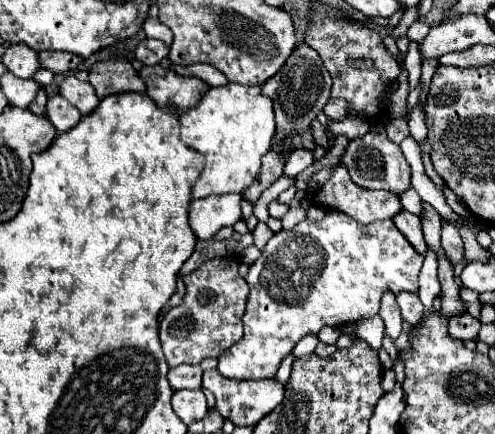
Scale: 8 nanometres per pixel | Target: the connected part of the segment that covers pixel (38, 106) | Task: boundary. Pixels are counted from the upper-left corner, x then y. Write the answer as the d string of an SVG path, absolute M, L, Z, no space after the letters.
M41 88L39 94L37 94L37 98L31 102L29 110L31 110L33 114L37 114L37 116L45 116L45 104L47 104L47 96L45 96L45 90Z

